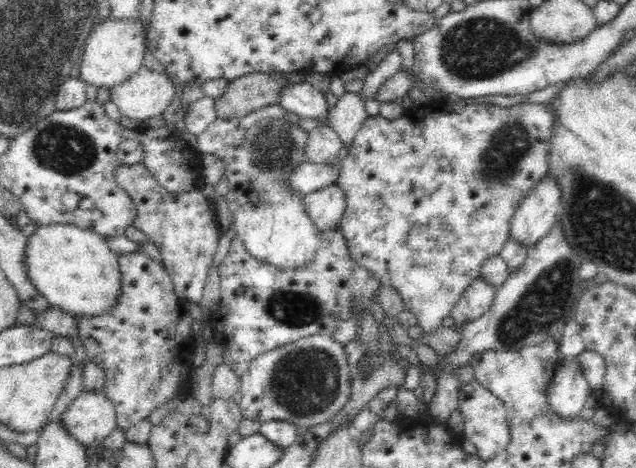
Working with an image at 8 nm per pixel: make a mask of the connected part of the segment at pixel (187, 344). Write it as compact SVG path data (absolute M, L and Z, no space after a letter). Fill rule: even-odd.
M136 250L117 256L120 274L119 296L105 314L94 317L74 317L75 334L85 349L87 359L102 369L102 393L114 403L116 429L128 430L144 422L156 409L162 409L170 399L190 396L191 375L194 369L194 322L184 302L175 294L174 286L163 263L154 261Z

